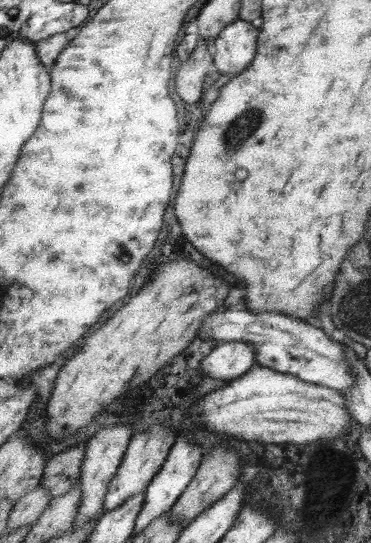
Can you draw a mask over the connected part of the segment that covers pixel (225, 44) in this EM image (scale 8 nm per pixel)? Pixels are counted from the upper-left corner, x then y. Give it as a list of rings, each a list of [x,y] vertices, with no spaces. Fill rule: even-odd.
[[[238,19],[212,40],[216,69],[219,74],[232,77],[244,73],[258,52],[259,28]]]

